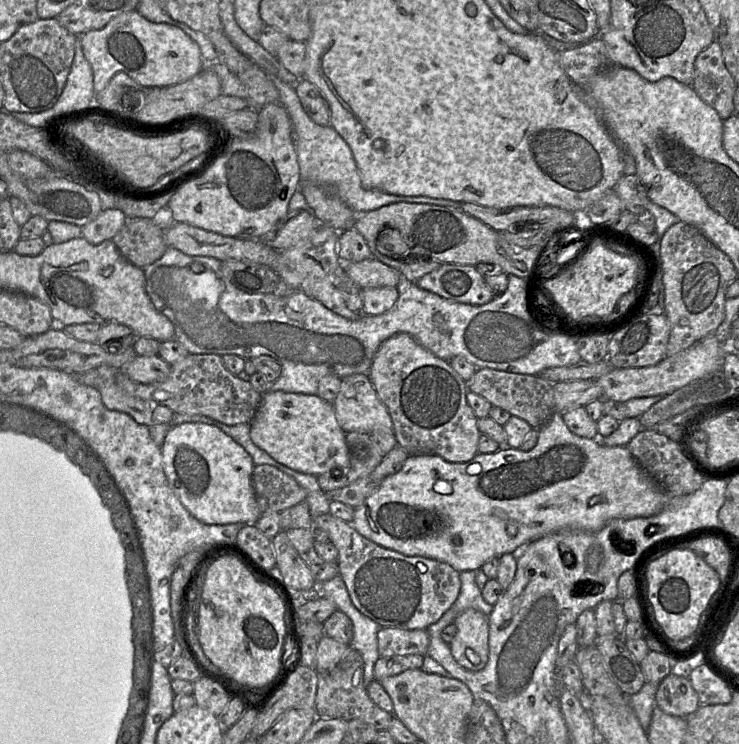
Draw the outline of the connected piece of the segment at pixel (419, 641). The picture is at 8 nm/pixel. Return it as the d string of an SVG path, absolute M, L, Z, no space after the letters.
M381 628L377 633L379 657L396 655L425 656L429 647L426 629Z

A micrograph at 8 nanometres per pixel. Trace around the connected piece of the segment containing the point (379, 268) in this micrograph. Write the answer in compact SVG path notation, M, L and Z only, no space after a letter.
M371 257L360 262L345 264L350 279L362 290L366 288L397 287L402 275Z

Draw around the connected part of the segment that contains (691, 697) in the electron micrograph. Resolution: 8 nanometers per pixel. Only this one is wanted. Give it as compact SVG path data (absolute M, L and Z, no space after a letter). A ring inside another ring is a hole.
M670 673L659 684L656 706L669 715L686 718L699 708L700 701L689 678Z

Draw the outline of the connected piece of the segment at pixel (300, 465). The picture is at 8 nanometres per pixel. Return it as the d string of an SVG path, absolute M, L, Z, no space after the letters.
M268 391L267 393L263 394L260 406L257 409L257 412L250 423L250 438L253 443L258 446L260 449L266 451L274 460L277 462L304 474L311 474L311 475L321 475L324 473L331 473L333 469L338 468L341 469L341 474L345 474L350 466L350 459L348 448L345 440L346 433L342 430L339 426L335 411L333 409L332 404L324 401L317 395L307 395L307 394L300 394L300 393L288 393L283 391Z

